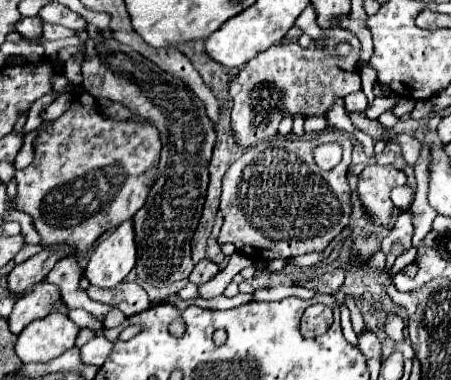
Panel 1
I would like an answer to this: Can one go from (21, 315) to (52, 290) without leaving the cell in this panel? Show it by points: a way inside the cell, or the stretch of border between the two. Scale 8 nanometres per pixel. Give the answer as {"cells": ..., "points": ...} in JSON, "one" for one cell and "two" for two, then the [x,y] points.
{"cells":"one","points":[[25,316],[31,303]]}

